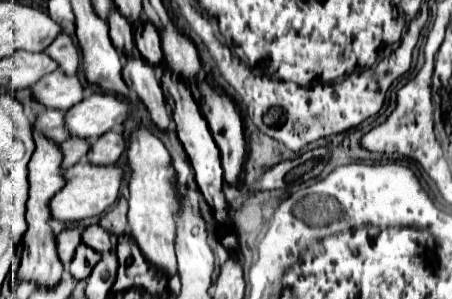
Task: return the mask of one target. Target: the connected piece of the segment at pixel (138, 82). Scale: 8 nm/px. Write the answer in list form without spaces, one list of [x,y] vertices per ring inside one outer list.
[[[132,54],[126,58],[122,76],[124,82],[138,94],[142,104],[148,108],[154,126],[162,132],[168,132],[172,116],[166,112],[160,80],[156,78],[156,68],[146,60],[142,60],[140,54]]]

